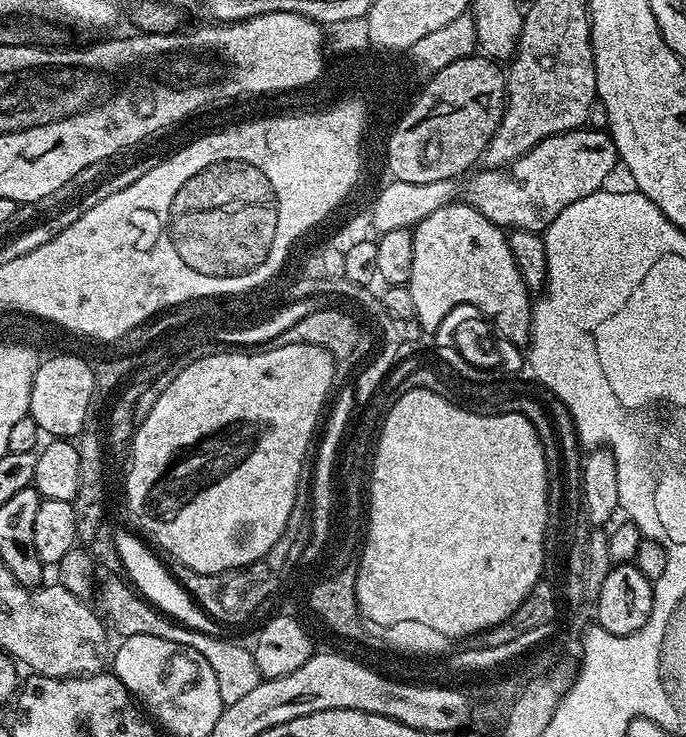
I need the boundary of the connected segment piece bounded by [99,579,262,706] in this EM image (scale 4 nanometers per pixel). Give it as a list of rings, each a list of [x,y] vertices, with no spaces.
[[[123,579],[120,580],[108,580],[100,588],[101,609],[99,608],[99,611],[107,627],[113,633],[117,632],[117,637],[150,634],[158,638],[166,638],[166,642],[178,642],[182,646],[198,650],[198,654],[202,654],[202,658],[210,662],[210,670],[214,670],[214,678],[218,678],[218,690],[222,694],[222,702],[225,706],[239,702],[244,695],[260,684],[262,677],[252,657],[251,647],[243,648],[242,645],[235,644],[232,640],[224,640],[223,635],[202,634],[184,624],[177,624],[176,621],[169,620],[163,612],[153,608],[147,600],[137,595]]]

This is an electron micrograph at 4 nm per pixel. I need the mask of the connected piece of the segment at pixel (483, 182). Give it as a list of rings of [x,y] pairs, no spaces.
[[[592,126],[575,128],[538,142],[529,152],[522,154],[512,163],[505,164],[503,168],[484,168],[472,174],[477,176],[469,175],[468,185],[465,188],[463,185],[462,188],[462,200],[505,230],[521,228],[543,233],[550,226],[550,222],[554,222],[554,218],[558,218],[558,214],[566,210],[566,206],[601,191],[607,185],[604,183],[607,182],[608,175],[615,168],[618,168],[616,147],[607,131],[595,132]]]

